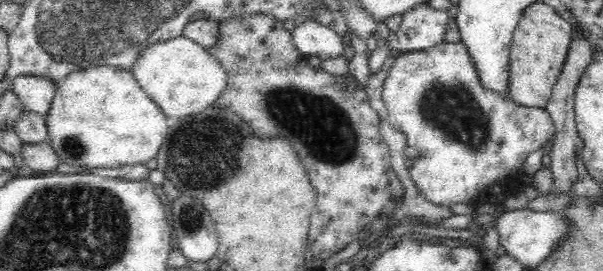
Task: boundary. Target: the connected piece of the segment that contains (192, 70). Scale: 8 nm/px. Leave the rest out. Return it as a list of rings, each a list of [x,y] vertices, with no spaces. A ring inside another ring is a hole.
[[[183,34],[145,48],[133,65],[131,74],[170,119],[202,112],[206,106],[218,100],[228,82],[227,73],[220,62],[201,44]]]

